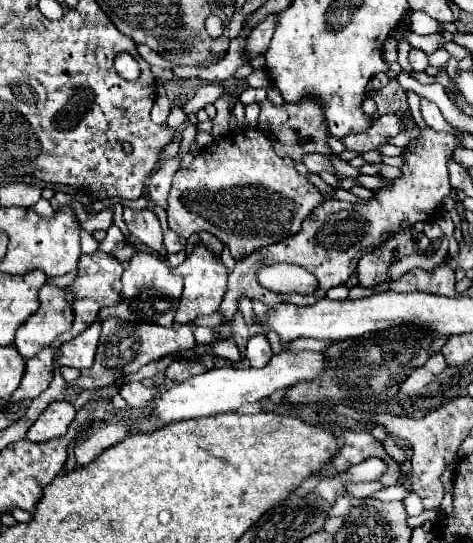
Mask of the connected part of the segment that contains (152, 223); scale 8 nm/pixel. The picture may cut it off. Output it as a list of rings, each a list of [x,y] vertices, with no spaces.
[[[124,209],[124,221],[126,221],[130,233],[134,237],[138,237],[144,245],[148,245],[152,249],[152,253],[156,253],[162,259],[168,257],[168,251],[166,251],[164,241],[162,241],[160,221],[152,211]]]

